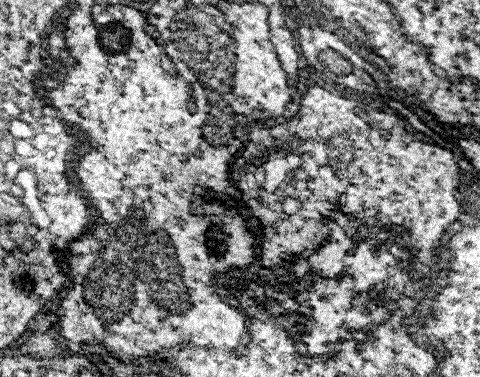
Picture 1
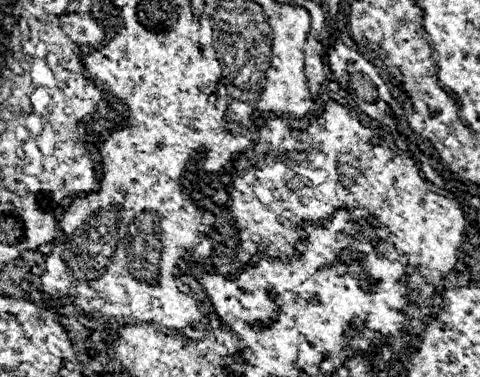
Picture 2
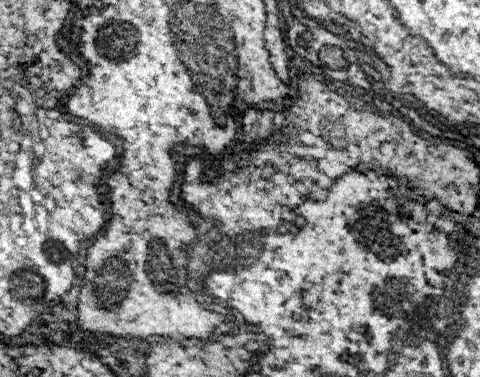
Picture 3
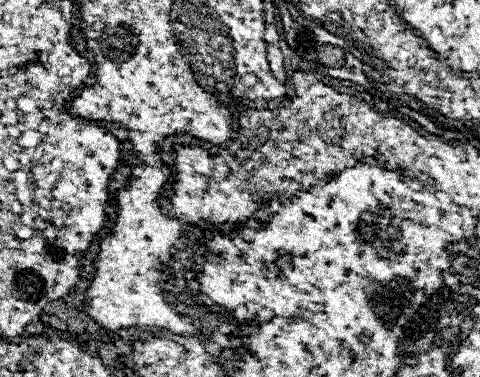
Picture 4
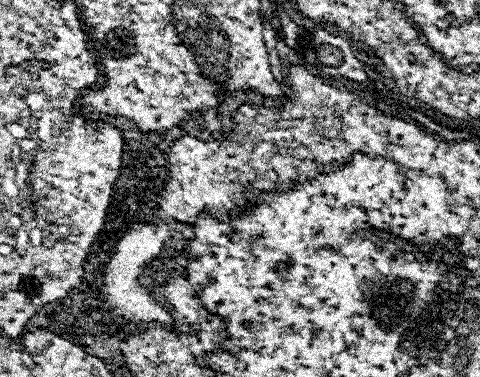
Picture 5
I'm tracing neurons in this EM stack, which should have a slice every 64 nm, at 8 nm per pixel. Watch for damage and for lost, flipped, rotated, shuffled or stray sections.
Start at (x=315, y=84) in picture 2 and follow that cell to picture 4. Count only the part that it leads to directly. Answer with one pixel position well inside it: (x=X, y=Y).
(x=277, y=61)

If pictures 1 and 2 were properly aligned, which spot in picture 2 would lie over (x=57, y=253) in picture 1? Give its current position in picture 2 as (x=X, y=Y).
(x=47, y=205)

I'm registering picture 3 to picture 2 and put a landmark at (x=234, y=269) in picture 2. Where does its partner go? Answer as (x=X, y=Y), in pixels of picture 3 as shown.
(x=255, y=268)

